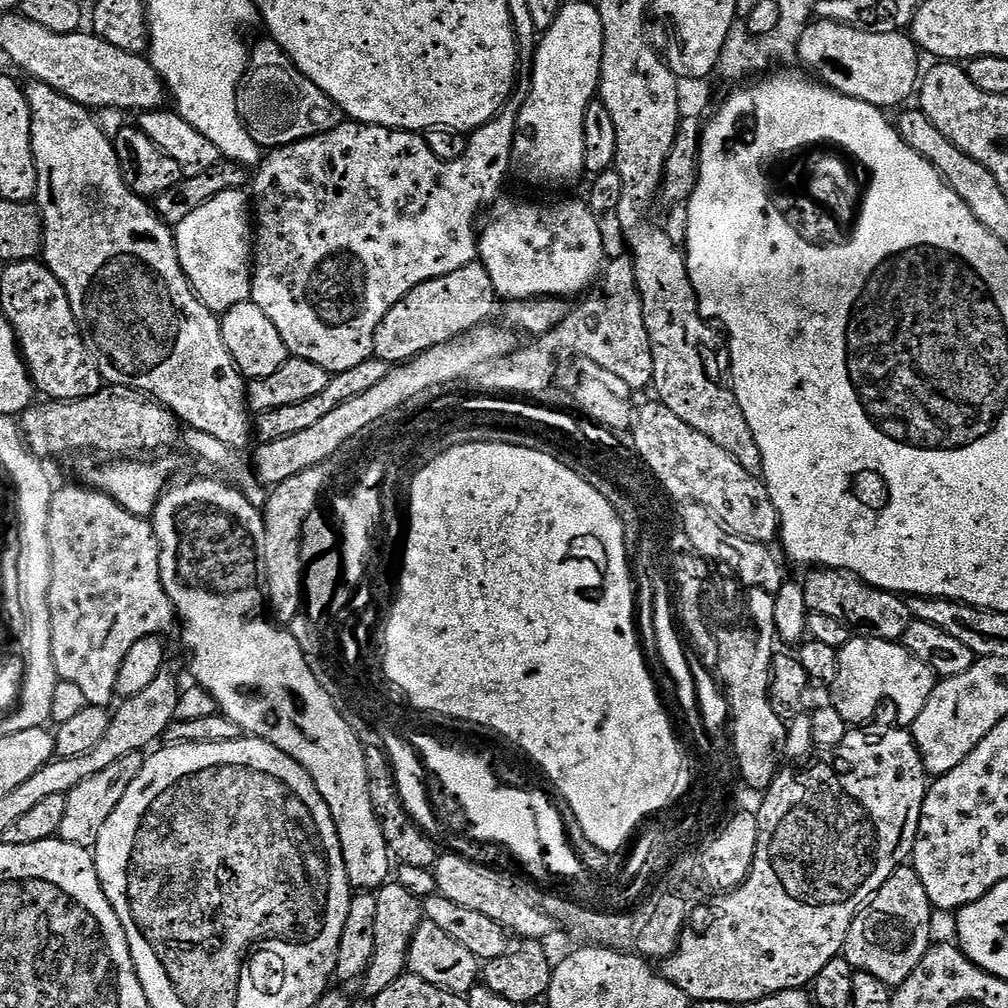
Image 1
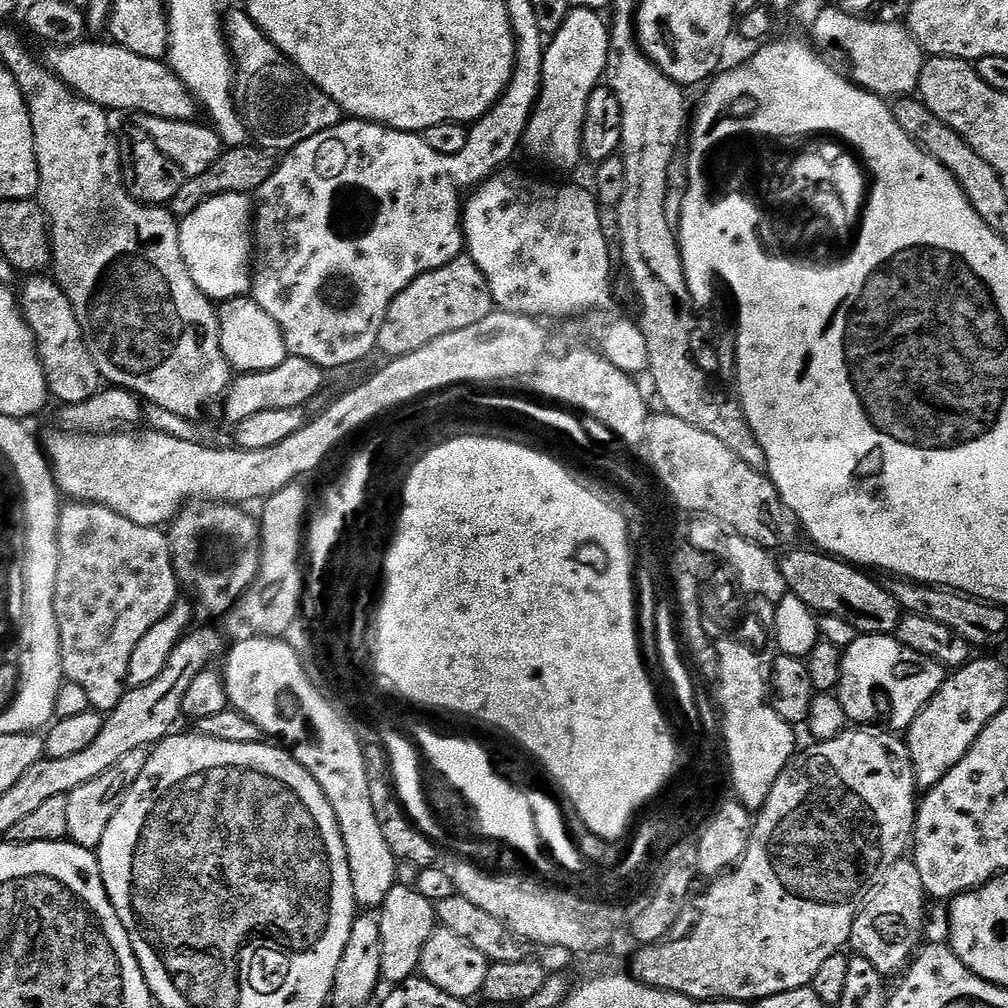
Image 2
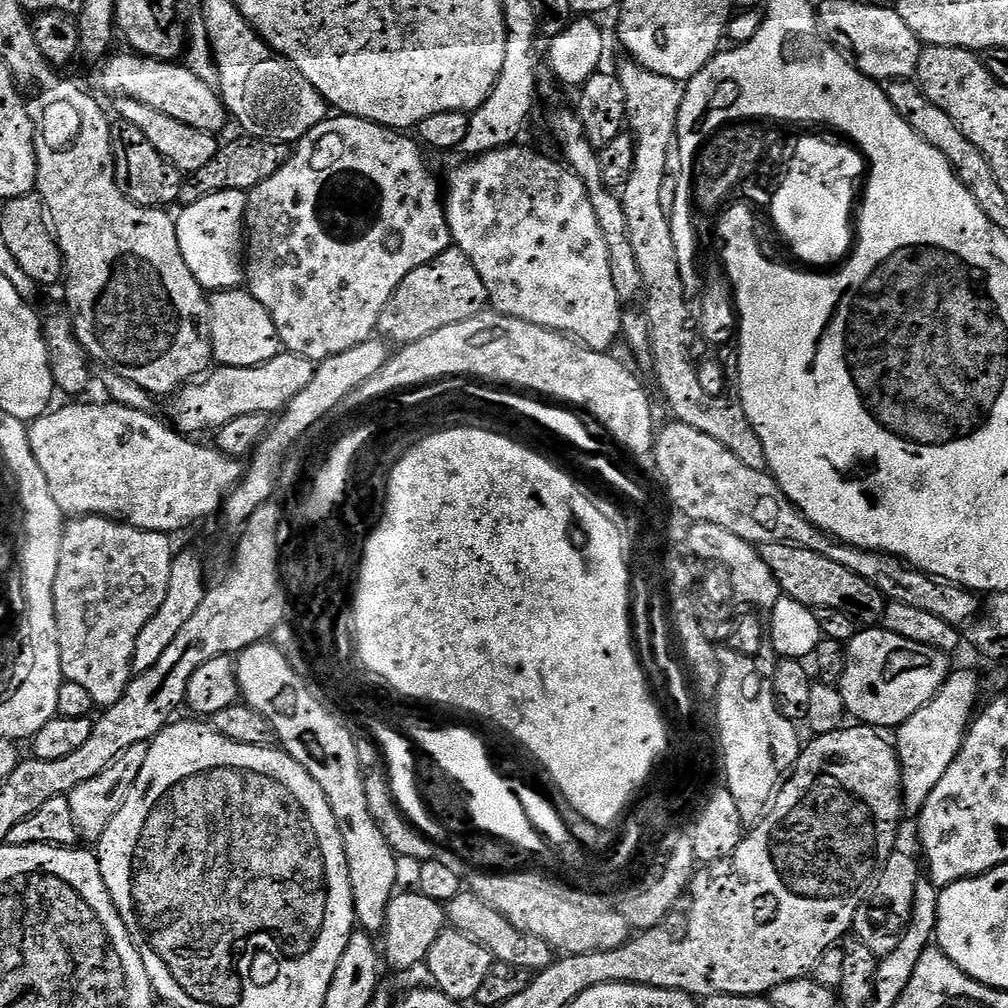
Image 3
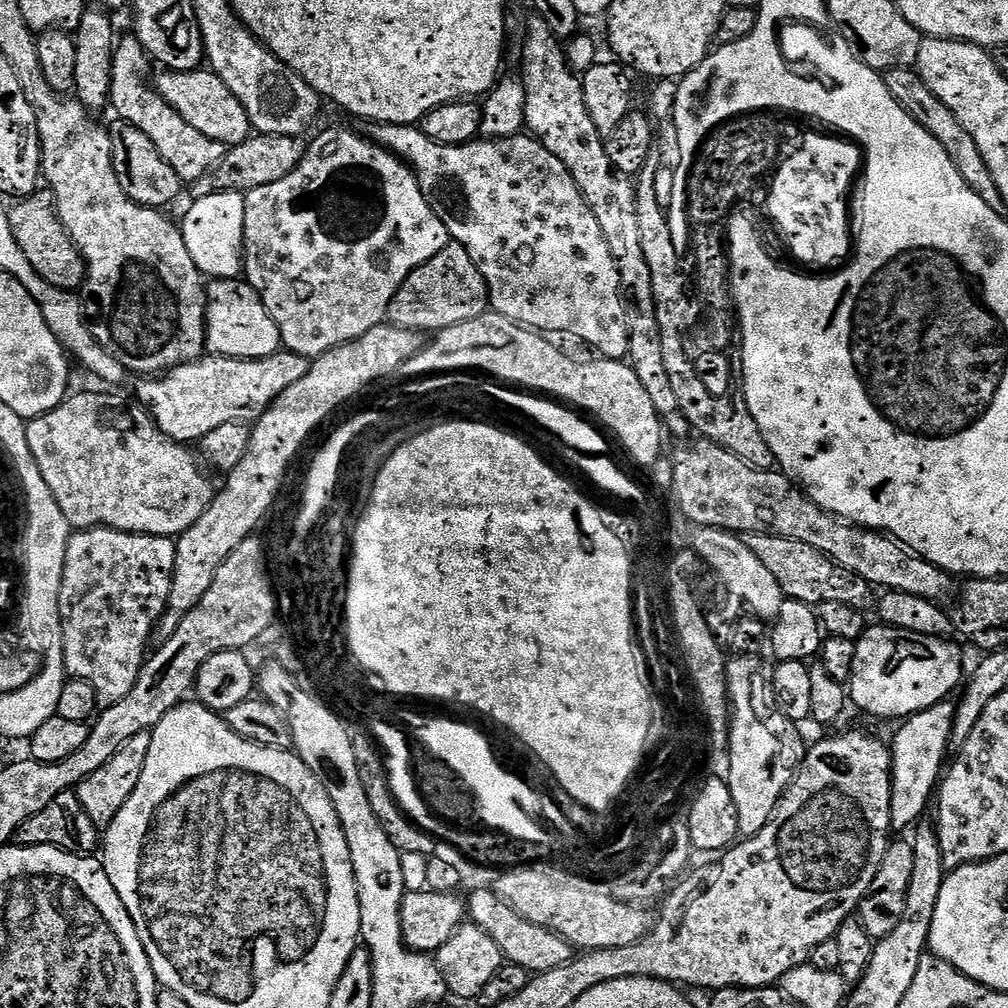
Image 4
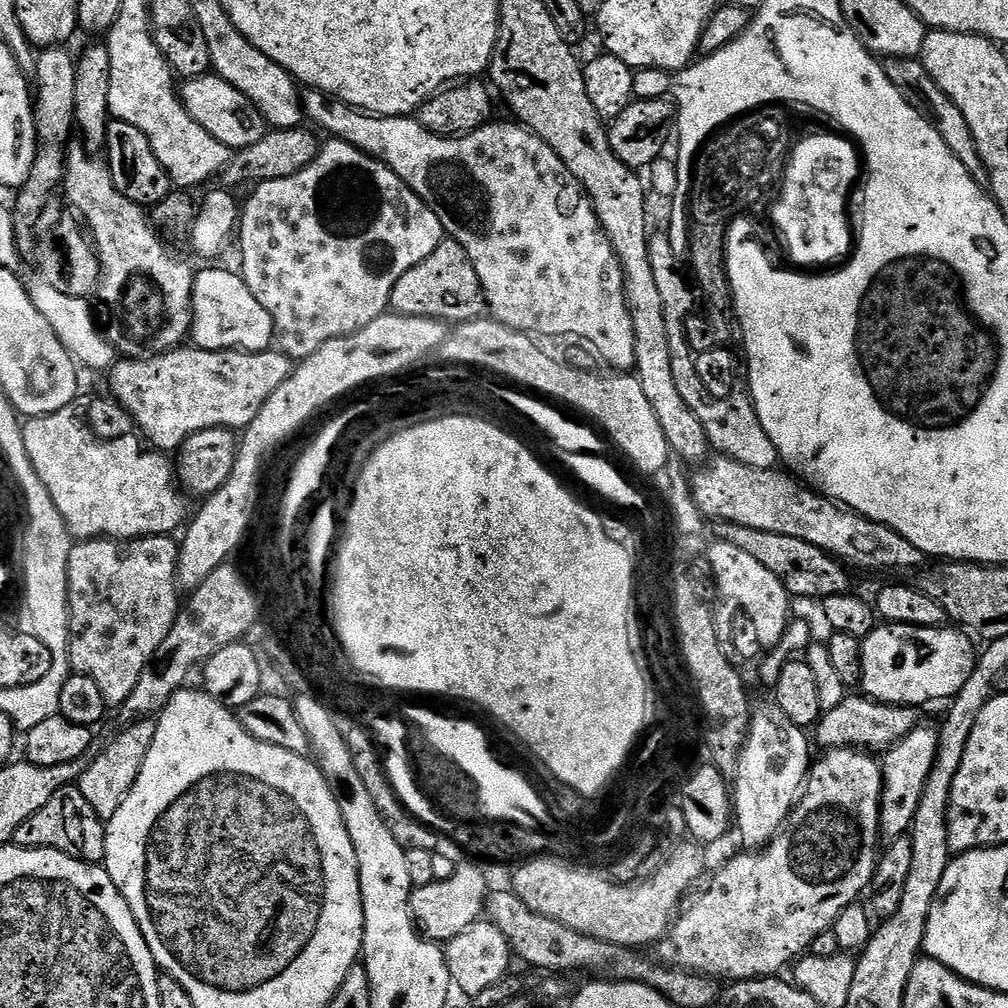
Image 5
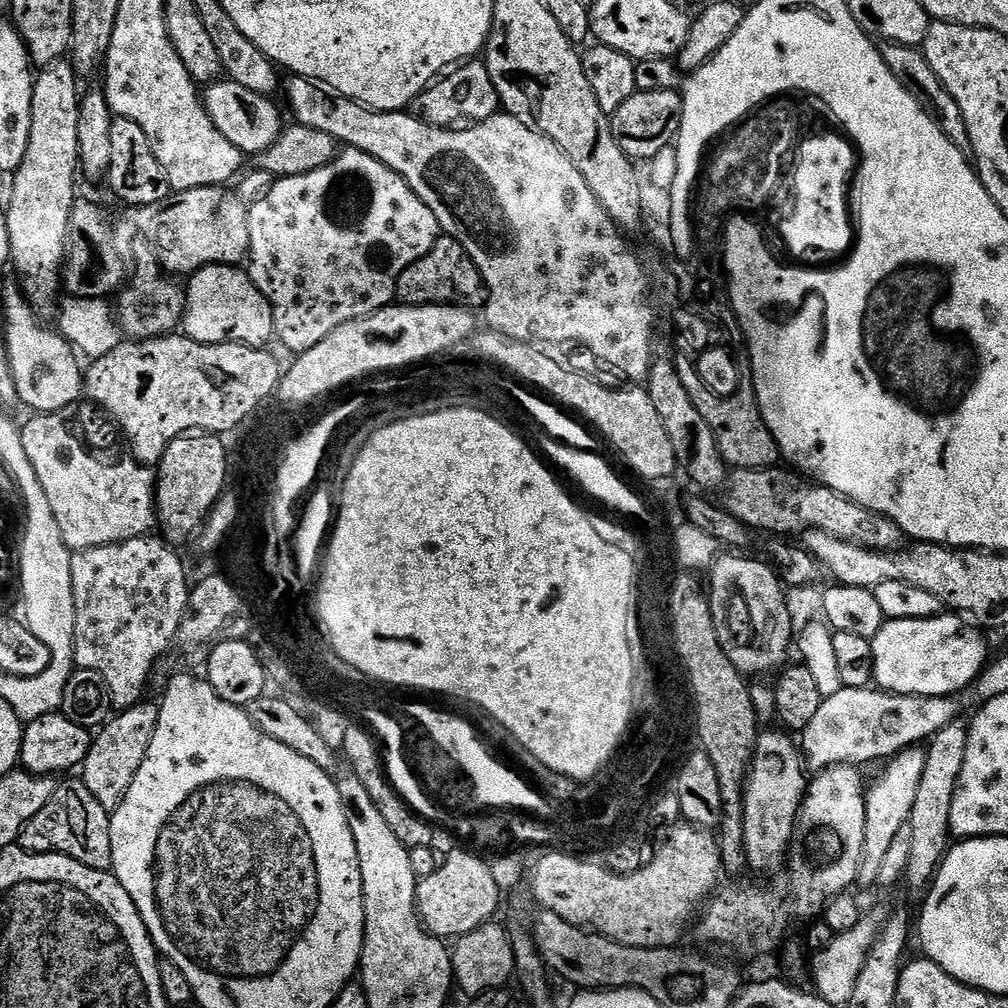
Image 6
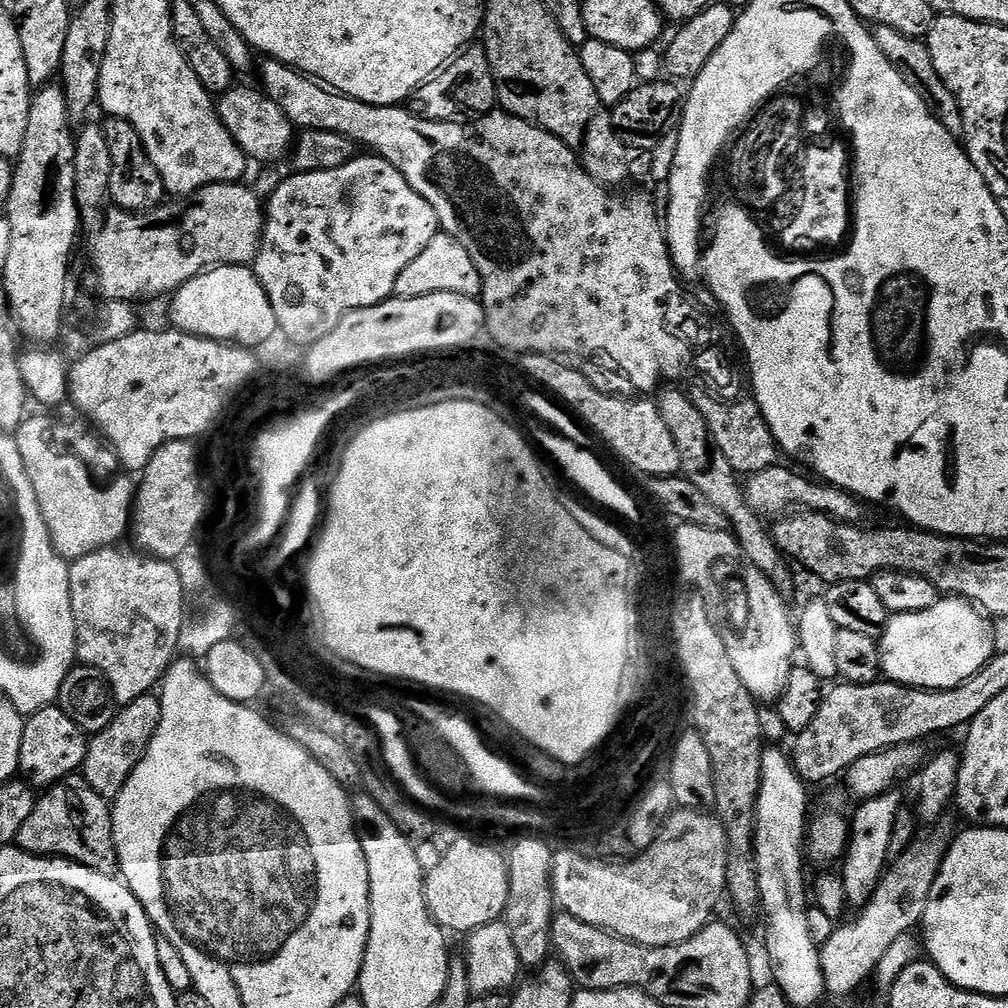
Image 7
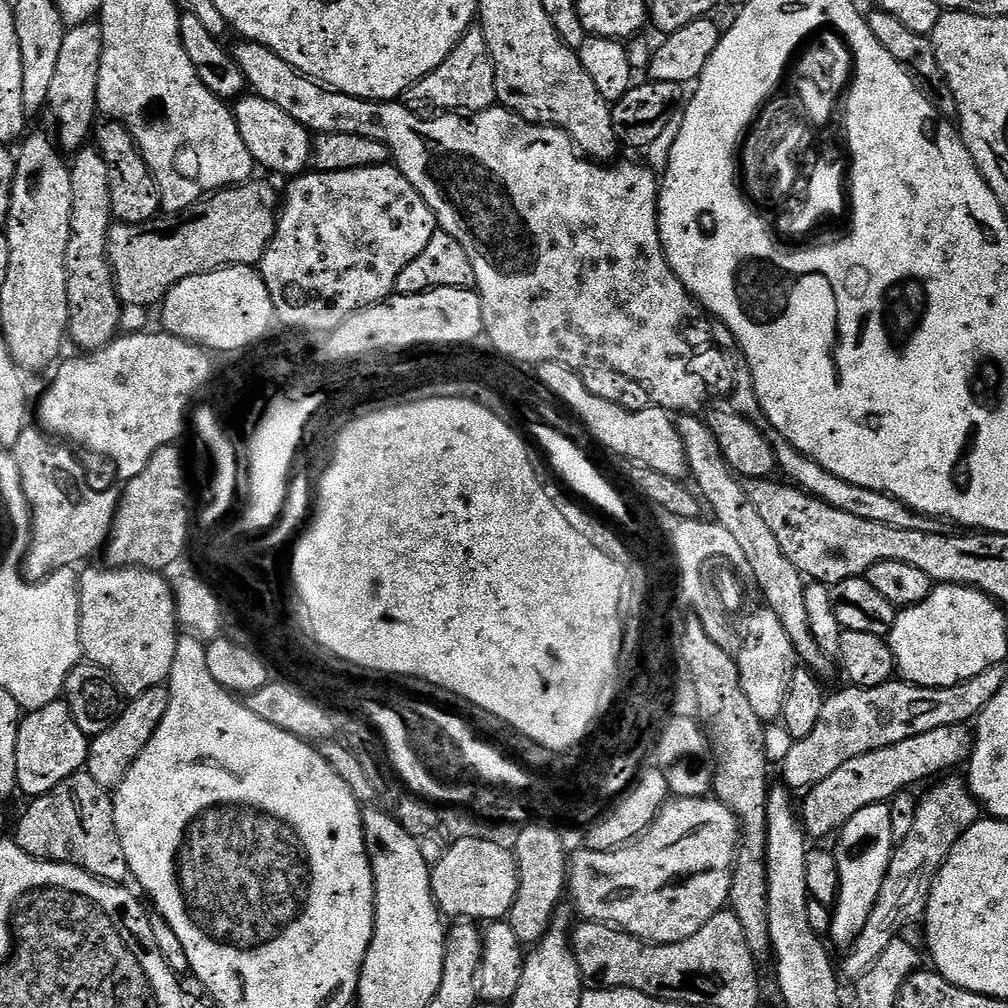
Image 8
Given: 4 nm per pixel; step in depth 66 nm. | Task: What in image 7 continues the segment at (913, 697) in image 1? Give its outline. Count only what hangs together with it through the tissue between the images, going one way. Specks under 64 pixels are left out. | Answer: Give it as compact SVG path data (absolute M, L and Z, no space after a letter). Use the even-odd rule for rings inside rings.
M944 596L937 599L934 606L930 606L930 610L918 610L917 612L897 612L889 619L888 624L884 627L884 635L879 637L880 645L880 670L881 673L891 683L902 684L905 688L927 688L929 690L946 690L947 688L957 688L962 682L966 682L970 678L974 678L974 674L978 674L978 670L982 670L982 666L986 666L990 662L990 658L996 655L998 645L996 645L996 632L992 629L993 621L985 616L979 608L973 606L969 600L962 600L959 596Z

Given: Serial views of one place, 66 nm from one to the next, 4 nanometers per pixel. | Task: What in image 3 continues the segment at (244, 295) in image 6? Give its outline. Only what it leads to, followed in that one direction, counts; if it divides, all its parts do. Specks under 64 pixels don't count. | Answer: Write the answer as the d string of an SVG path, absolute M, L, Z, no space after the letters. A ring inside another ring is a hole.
M243 287L211 293L208 309L212 311L212 354L217 365L226 368L256 368L270 362L282 351L280 335L270 314Z

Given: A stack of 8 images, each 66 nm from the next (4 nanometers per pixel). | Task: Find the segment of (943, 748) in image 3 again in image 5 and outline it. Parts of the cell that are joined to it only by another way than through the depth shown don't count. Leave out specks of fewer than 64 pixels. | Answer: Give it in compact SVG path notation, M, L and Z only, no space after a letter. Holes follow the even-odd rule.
M918 726L883 753L884 789L880 799L880 839L885 845L909 835L914 814L918 810L918 801L922 799L922 790L926 787L926 778L930 776L930 766L934 764L934 754L937 752L937 729Z

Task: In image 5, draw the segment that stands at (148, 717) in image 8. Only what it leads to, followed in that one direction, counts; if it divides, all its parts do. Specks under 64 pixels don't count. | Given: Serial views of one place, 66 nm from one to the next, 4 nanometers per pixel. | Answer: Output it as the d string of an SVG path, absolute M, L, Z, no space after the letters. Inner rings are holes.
M145 718L129 723L124 729L97 754L88 760L88 768L80 775L78 787L82 798L94 806L94 814L107 822L118 814L118 806L130 794L138 774L142 770L142 762L146 762L146 754L150 750L150 742L154 742L156 733L156 720Z

